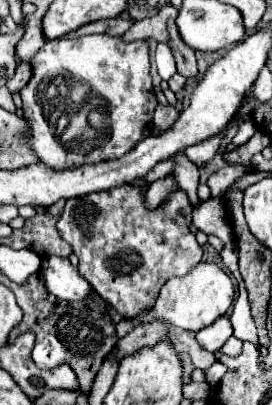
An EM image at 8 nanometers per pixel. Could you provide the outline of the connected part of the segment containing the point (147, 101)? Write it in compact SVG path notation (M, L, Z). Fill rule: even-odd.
M84 35L80 39L58 37L46 41L46 45L38 49L38 53L28 63L32 67L32 77L20 91L24 103L24 119L28 121L28 133L24 133L24 137L28 139L28 145L32 145L32 151L36 151L38 161L46 167L64 171L86 163L92 165L124 157L142 141L146 125L152 125L158 101L154 95L150 75L150 49L146 41L126 43L122 37L110 35ZM72 85L88 85L90 91L96 93L96 99L84 105L84 109L92 109L86 115L82 127L80 121L74 121L72 115L68 129L58 131L56 121L62 113L66 113L66 101ZM62 91L68 91L66 97L62 97Z

